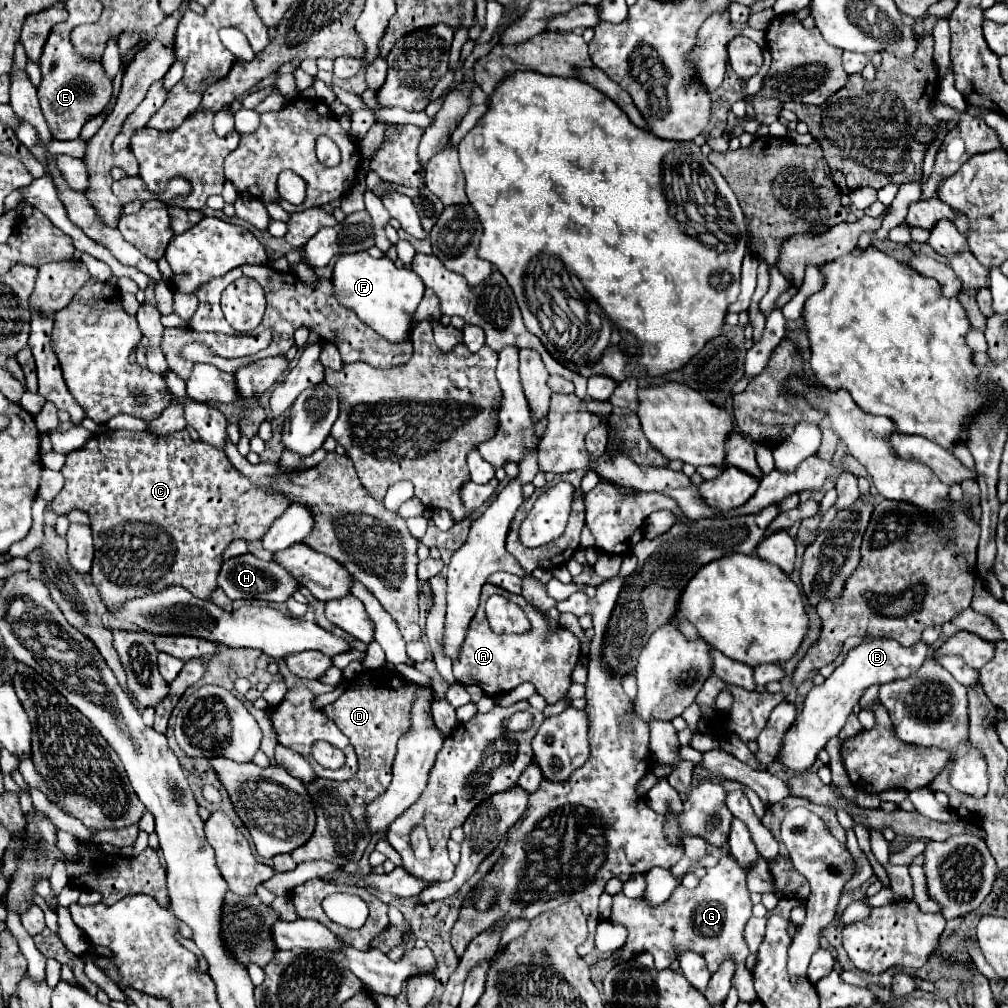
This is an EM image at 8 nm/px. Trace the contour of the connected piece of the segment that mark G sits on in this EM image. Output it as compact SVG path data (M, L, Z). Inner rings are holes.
M722 857L716 867L706 871L696 889L686 889L680 885L670 895L670 899L660 905L650 905L642 897L630 899L624 893L616 893L610 921L614 925L626 927L628 931L626 943L618 949L620 953L618 961L626 961L644 951L650 951L654 955L654 965L662 969L670 967L670 963L682 949L690 949L694 953L700 953L706 959L708 969L714 973L728 957L732 957L736 965L732 985L736 987L740 1001L754 1003L756 1001L754 977L752 971L748 971L744 965L750 953L744 939L744 925L750 917L752 901L750 891L746 887L746 875L734 859Z

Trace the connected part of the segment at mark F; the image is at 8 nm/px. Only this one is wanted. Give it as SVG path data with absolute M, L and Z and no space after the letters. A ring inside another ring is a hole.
M368 251L342 253L338 255L332 271L332 285L338 303L352 309L382 337L392 343L408 339L412 329L412 315L424 295L424 283L412 269L398 269L390 259L376 259Z

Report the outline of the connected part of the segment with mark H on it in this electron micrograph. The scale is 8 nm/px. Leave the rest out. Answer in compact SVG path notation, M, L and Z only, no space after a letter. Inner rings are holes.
M252 553L226 559L218 573L218 587L224 589L224 593L230 599L264 599L264 601L282 603L292 597L292 593L296 591L296 585L298 581L288 571L278 567L274 561L262 561Z

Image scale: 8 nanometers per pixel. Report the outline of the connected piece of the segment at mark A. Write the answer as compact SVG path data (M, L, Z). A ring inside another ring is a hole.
M484 583L480 595L480 605L476 615L472 617L468 631L466 631L466 639L462 643L462 651L460 657L454 661L454 677L458 683L462 685L480 685L484 689L486 695L494 697L494 695L502 695L508 693L510 689L518 687L520 683L532 683L536 687L536 691L548 701L548 703L556 703L560 697L566 695L566 691L572 685L570 673L576 667L578 655L580 655L580 641L574 633L570 633L568 629L558 629L550 641L544 641L542 635L546 631L546 623L542 617L542 611L538 611L534 605L530 605L522 595L514 595L508 593L506 589L492 585L492 583ZM490 595L504 595L506 599L518 603L532 629L528 633L520 633L520 635L498 635L488 627L488 619L485 614L486 599Z

